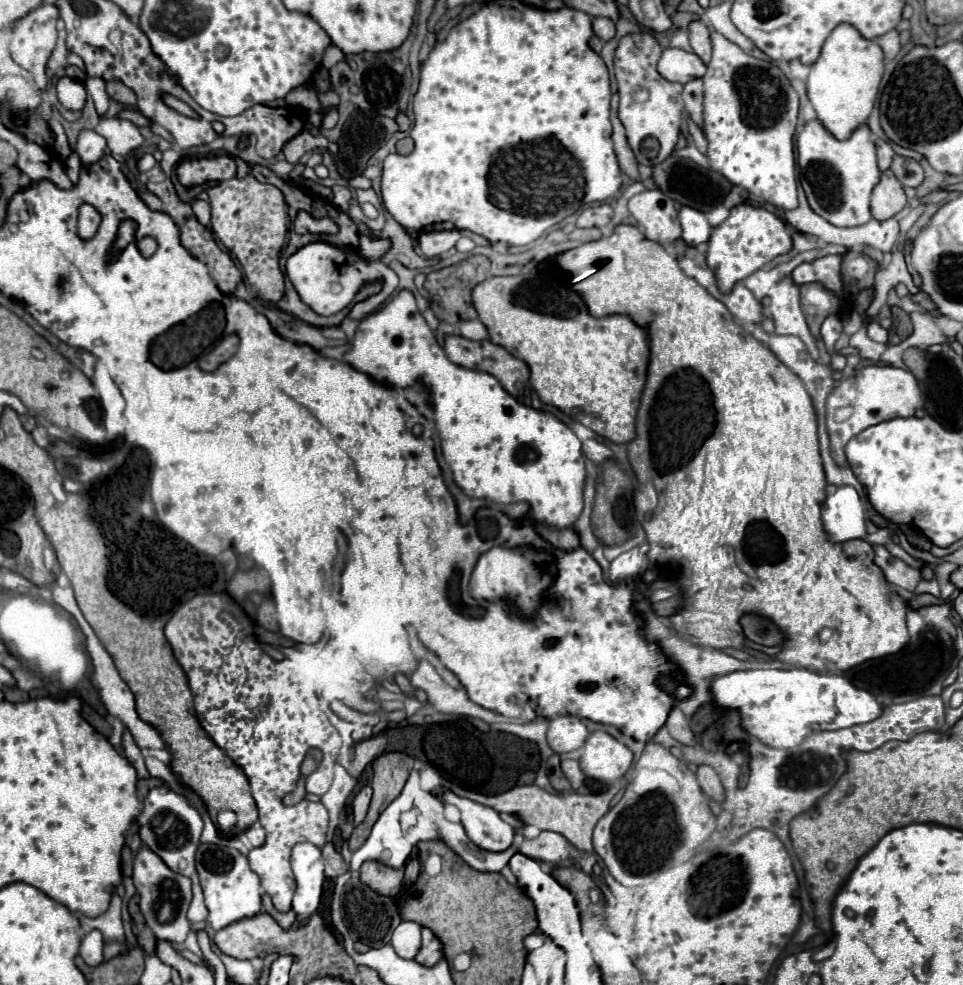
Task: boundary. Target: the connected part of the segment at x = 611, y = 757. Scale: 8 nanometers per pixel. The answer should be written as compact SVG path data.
M602 730L588 736L580 756L580 768L586 776L600 782L616 782L628 772L630 766L632 752L622 742Z

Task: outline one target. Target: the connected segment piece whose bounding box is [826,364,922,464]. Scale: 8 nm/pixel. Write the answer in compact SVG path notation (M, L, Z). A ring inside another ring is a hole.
M874 364L862 370L856 370L852 378L842 380L834 388L834 392L828 396L828 402L826 402L826 426L830 434L830 446L832 446L834 460L838 464L846 464L844 446L848 444L852 436L860 434L864 428L878 424L880 420L890 420L892 416L914 416L918 408L922 408L922 394L910 370L894 368L888 364ZM844 406L850 406L852 414L846 420L836 420L834 418L836 410Z

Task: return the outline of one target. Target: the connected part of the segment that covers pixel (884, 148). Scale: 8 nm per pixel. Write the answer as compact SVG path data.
M876 140L876 150L878 150L878 168L884 172L890 168L892 158L894 158L894 150L890 148L888 142L884 140Z

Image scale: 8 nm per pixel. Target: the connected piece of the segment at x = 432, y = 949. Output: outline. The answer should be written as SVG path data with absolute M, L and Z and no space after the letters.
M422 928L422 948L416 956L416 960L424 966L432 966L442 958L442 944L440 940L436 940L436 936L432 936L432 932L428 932L428 928Z

